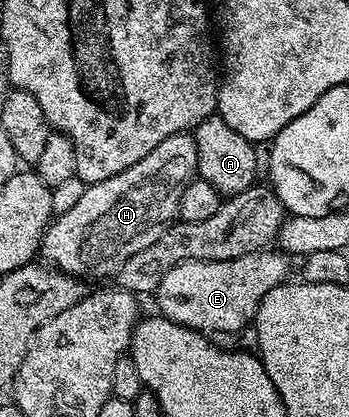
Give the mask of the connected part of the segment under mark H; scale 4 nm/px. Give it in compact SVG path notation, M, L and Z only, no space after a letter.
M185 132L175 134L154 152L146 152L138 164L130 164L126 172L118 172L118 176L110 176L110 180L102 180L85 185L78 204L69 210L61 210L53 217L49 227L44 231L44 239L40 242L40 254L47 265L57 269L62 274L81 280L88 278L104 278L107 274L115 275L124 267L126 260L134 256L134 252L142 252L142 248L150 248L162 232L166 232L180 213L182 192L197 177L198 148L195 137Z

